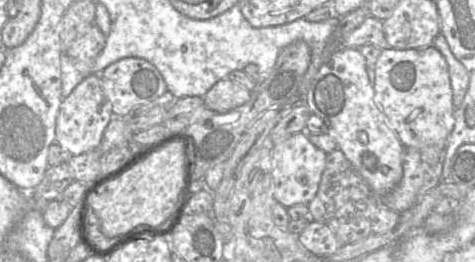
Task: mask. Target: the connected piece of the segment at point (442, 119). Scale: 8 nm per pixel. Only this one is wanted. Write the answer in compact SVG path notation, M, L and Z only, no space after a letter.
M434 45L383 49L376 62L373 86L377 106L404 147L447 142L455 124L453 91L447 61Z

